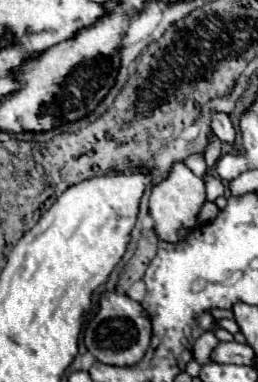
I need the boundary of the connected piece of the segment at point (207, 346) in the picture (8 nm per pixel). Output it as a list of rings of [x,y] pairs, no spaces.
[[[204,332],[196,344],[194,344],[194,358],[200,362],[200,364],[208,364],[210,362],[210,352],[214,350],[214,346],[218,344],[216,336],[212,332]]]

